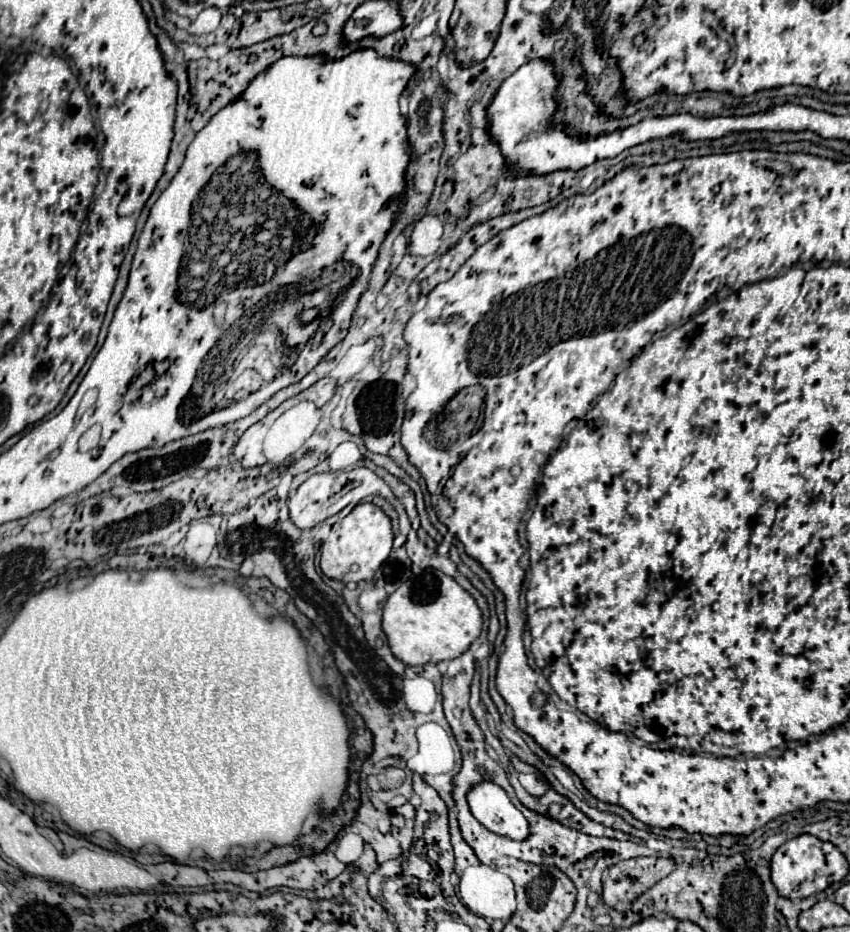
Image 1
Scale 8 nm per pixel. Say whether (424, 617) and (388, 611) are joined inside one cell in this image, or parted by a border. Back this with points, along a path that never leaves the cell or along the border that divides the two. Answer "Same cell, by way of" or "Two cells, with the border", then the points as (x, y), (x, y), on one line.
Same cell, by way of (406, 613)

